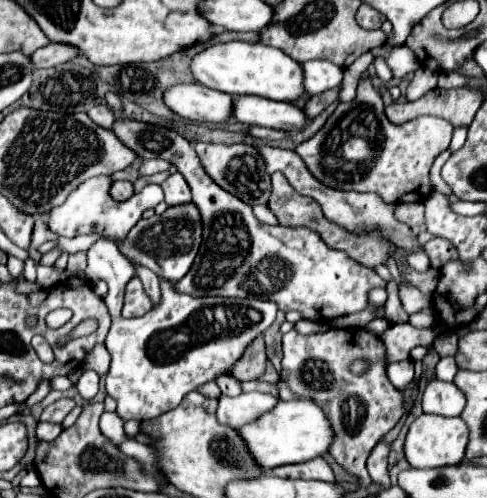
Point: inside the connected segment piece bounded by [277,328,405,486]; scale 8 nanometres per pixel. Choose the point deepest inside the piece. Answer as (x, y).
(363, 407)

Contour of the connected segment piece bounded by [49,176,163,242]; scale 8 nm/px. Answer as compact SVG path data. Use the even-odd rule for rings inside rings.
M95 176L95 178L89 178L83 184L79 184L61 206L57 206L49 212L49 228L53 232L57 232L59 236L69 236L69 238L81 236L81 234L101 234L105 238L115 238L117 242L123 242L127 238L129 230L141 218L141 214L147 208L155 208L163 200L161 186L149 184L139 194L131 196L127 202L115 202L109 194L111 184L113 184L111 176Z

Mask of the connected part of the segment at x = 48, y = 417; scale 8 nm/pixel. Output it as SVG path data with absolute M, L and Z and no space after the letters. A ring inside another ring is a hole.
M61 398L61 400L57 400L57 402L53 402L51 406L47 406L45 410L43 410L43 414L41 414L41 420L43 422L63 422L63 418L73 410L73 406L75 406L75 402L71 400L71 398Z

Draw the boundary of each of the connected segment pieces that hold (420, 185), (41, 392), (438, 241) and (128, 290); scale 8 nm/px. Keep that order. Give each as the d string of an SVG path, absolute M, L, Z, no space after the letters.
M371 80L361 82L357 86L357 98L353 102L341 102L337 110L329 116L325 126L307 142L299 144L295 152L303 158L309 172L321 180L323 184L337 188L337 190L357 190L357 192L375 192L385 202L423 202L431 196L433 186L429 182L429 168L441 148L447 148L451 142L453 124L441 118L417 118L409 124L391 124L383 112L381 94L373 88Z
M43 381L39 384L37 390L25 401L27 408L32 407L34 404L41 402L50 392L51 385L49 381Z
M431 238L425 244L425 252L427 252L427 256L431 260L431 266L435 270L439 270L445 262L449 262L449 260L453 260L457 256L457 248L445 238Z
M133 276L125 286L125 304L121 316L143 316L145 312L149 312L149 308L153 308L151 298L145 294L141 280Z

